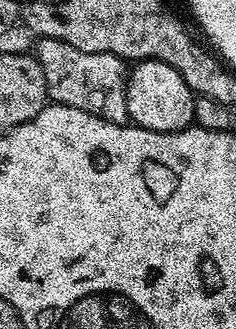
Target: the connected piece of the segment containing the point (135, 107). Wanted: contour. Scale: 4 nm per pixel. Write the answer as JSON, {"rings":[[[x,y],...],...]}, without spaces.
{"rings":[[[146,58],[133,66],[136,67],[127,71],[128,87],[123,87],[122,93],[127,117],[135,125],[154,132],[174,132],[193,125],[196,98],[186,80],[182,80],[182,76],[178,76],[178,72],[170,68],[170,64]]]}

